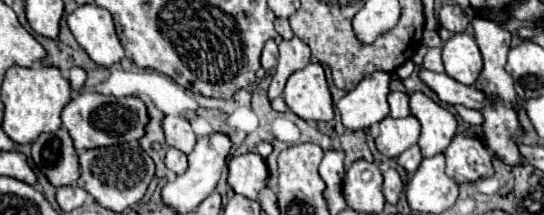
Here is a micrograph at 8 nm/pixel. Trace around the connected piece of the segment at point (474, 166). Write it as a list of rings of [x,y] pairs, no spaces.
[[[471,130],[461,132],[453,138],[449,148],[445,150],[447,158],[447,174],[463,184],[475,182],[479,178],[489,178],[495,174],[493,170],[493,154]]]

